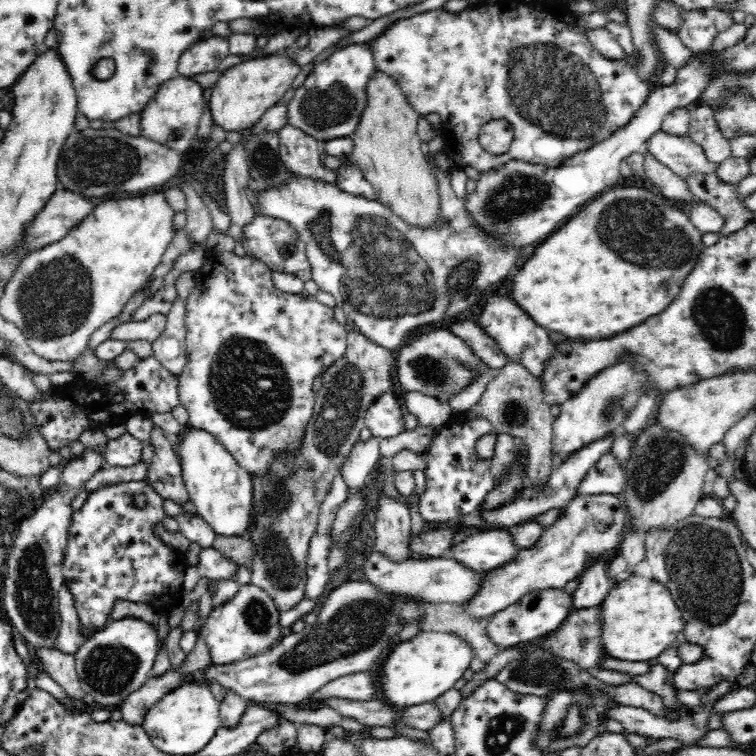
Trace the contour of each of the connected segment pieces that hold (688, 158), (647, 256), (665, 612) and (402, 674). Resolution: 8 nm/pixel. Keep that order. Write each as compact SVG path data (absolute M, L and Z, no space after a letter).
M660 130L647 139L645 147L647 154L654 160L669 168L676 176L679 176L686 182L692 196L700 198L708 206L716 209L720 213L720 216L723 218L723 228L720 234L729 235L735 233L753 221L753 212L750 212L740 203L742 197L738 197L738 193L736 193L736 183L723 182L716 175L716 167L718 164L711 162L706 157L703 147L694 141L691 133L672 136Z
M613 187L607 189L601 195L589 201L576 218L568 220L560 230L556 230L550 238L546 238L534 254L528 258L528 262L514 274L512 278L512 288L510 288L510 299L516 303L524 313L528 315L538 326L548 332L558 332L570 340L596 340L596 338L610 338L612 334L620 334L632 326L638 326L644 322L648 316L652 317L661 314L668 306L680 295L682 285L686 281L686 276L691 274L694 264L698 263L698 257L704 252L705 247L700 242L702 233L696 230L696 227L686 218L678 208L668 206L668 200L654 196L652 192L642 187Z
M636 574L618 579L600 605L603 654L626 661L657 661L662 652L674 646L676 637L684 632L688 623L665 586Z
M421 631L408 641L399 641L390 652L382 668L382 684L386 698L402 709L442 696L464 676L475 657L472 645L464 637L432 631Z

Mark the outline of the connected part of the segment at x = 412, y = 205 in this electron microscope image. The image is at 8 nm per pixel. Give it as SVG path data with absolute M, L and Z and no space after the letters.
M378 69L369 80L366 93L367 106L359 118L358 128L350 135L353 140L352 154L345 157L327 155L322 160L323 165L336 170L344 161L355 164L372 184L378 201L396 216L419 228L436 226L440 220L439 181L430 158L420 150L422 140L417 135L417 126L421 115L405 100L400 85Z

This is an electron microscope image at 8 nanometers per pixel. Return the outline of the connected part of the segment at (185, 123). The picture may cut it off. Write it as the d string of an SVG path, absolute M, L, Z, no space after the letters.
M174 77L160 85L160 88L140 112L140 134L178 151L183 156L194 147L195 132L206 108L207 97L204 88L192 77Z

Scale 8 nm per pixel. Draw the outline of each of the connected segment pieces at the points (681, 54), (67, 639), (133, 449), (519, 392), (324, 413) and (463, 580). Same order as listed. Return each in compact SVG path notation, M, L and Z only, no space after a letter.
M666 27L653 28L653 42L656 48L664 55L665 65L672 65L672 67L683 68L688 65L696 52L688 50L680 40L676 32L668 30Z
M63 585L60 588L58 610L61 625L58 637L55 638L55 649L62 654L75 656L78 648L87 638L82 633L75 609L75 601L70 593L70 587L67 585Z
M126 432L120 438L109 439L102 455L107 466L126 468L140 462L143 445L144 442Z
M508 359L499 369L499 373L487 385L480 402L464 416L484 416L494 424L498 432L508 433L524 439L528 443L530 453L527 454L527 472L525 483L527 486L539 485L546 482L552 466L552 436L554 416L550 407L544 402L543 386L538 376L534 376L520 361Z
M355 329L348 334L347 350L342 357L330 365L322 374L322 386L316 393L316 406L312 419L304 427L299 445L295 449L284 449L274 453L267 462L266 472L249 473L254 500L252 504L252 524L248 532L248 540L254 545L254 556L249 564L247 575L252 584L259 586L273 598L282 610L292 608L303 599L307 586L307 554L310 544L318 530L320 508L328 498L332 484L350 449L359 440L359 432L364 428L364 418L368 408L384 391L392 390L390 381L390 364L395 359L392 351L375 344Z
M374 552L364 557L359 574L362 578L372 582L375 588L385 592L387 596L397 596L397 598L403 596L403 598L413 598L418 602L431 604L443 602L463 604L477 593L486 572L465 568L464 564L459 564L450 555L424 559L390 560Z

